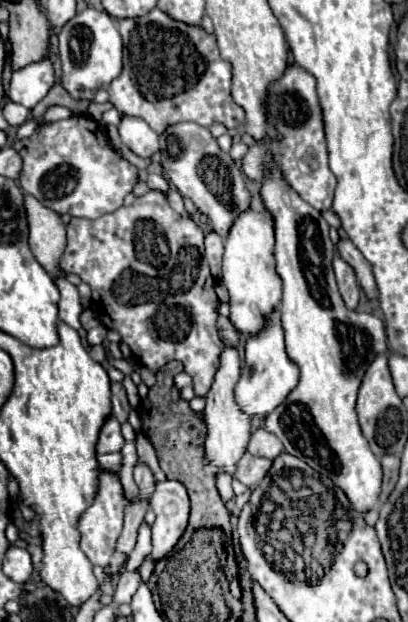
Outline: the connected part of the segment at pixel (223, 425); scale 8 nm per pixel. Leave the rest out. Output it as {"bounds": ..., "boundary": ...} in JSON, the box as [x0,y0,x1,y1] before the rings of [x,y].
{"bounds":[204,346,250,474],"boundary":[[[224,346],[220,352],[220,366],[214,374],[212,388],[206,396],[206,408],[204,408],[204,420],[208,426],[208,438],[206,438],[206,456],[210,464],[218,468],[218,472],[228,470],[234,474],[234,468],[242,454],[246,452],[248,438],[250,438],[250,416],[246,416],[236,400],[234,400],[234,386],[240,378],[240,354],[232,346]]]}

